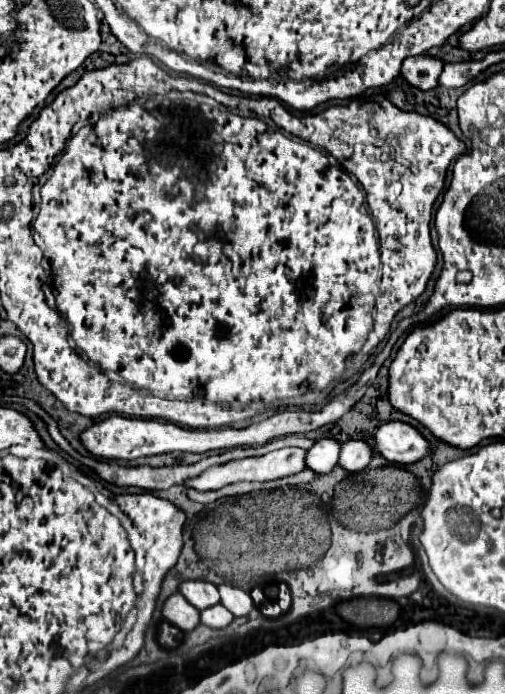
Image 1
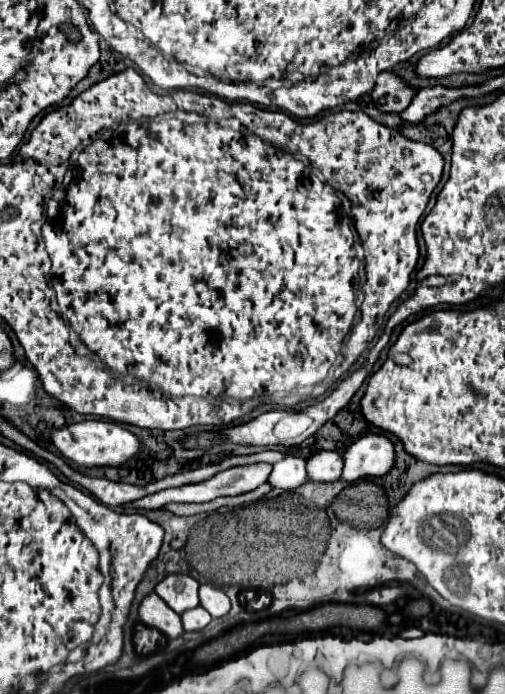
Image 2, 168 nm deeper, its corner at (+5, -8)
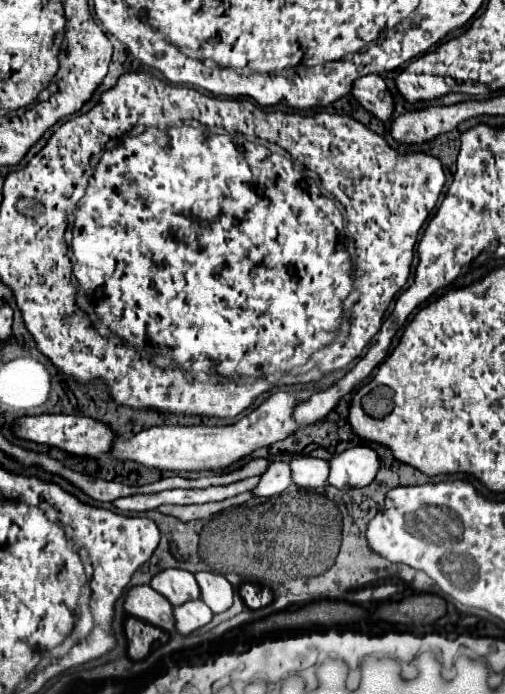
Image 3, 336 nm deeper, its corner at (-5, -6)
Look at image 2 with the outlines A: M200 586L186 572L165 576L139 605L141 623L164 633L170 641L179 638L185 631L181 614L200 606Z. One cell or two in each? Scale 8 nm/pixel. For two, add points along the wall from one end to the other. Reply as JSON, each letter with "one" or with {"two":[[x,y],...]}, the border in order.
{"A":{"two":[[155,591],[175,612],[180,614]]}}

